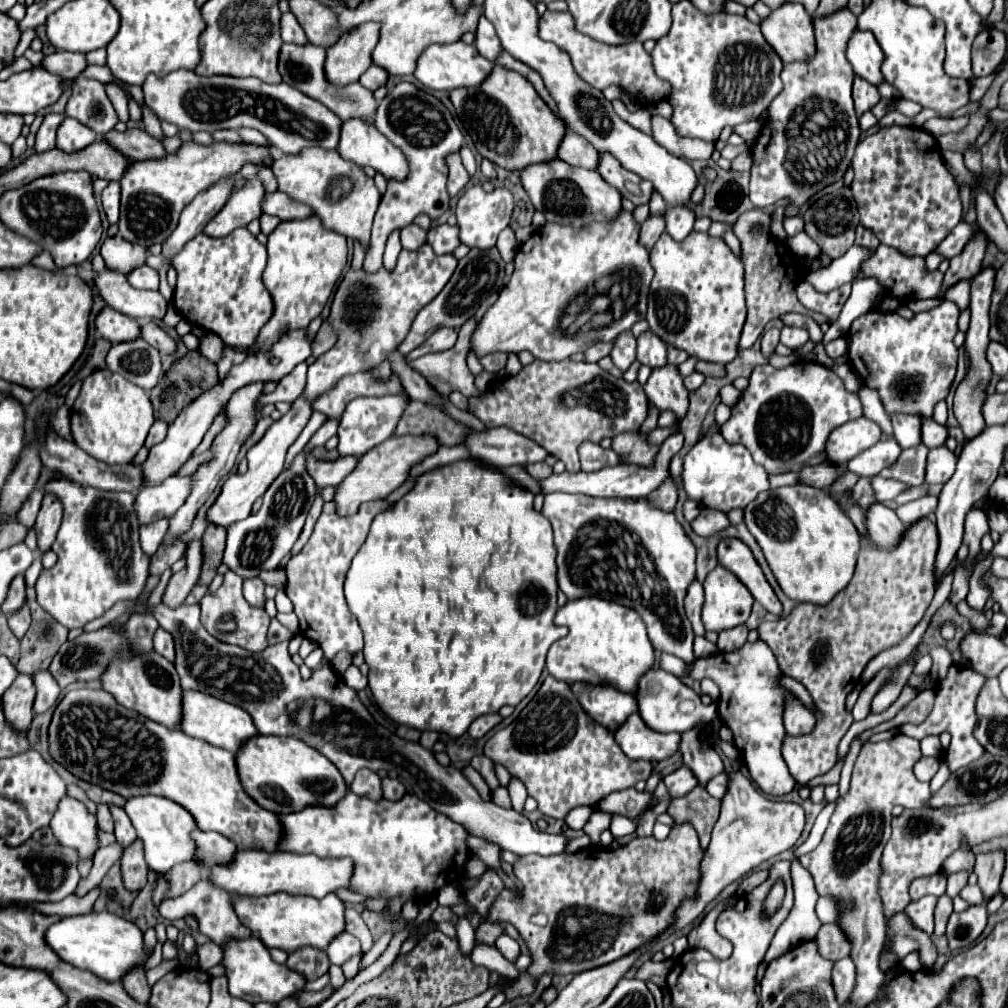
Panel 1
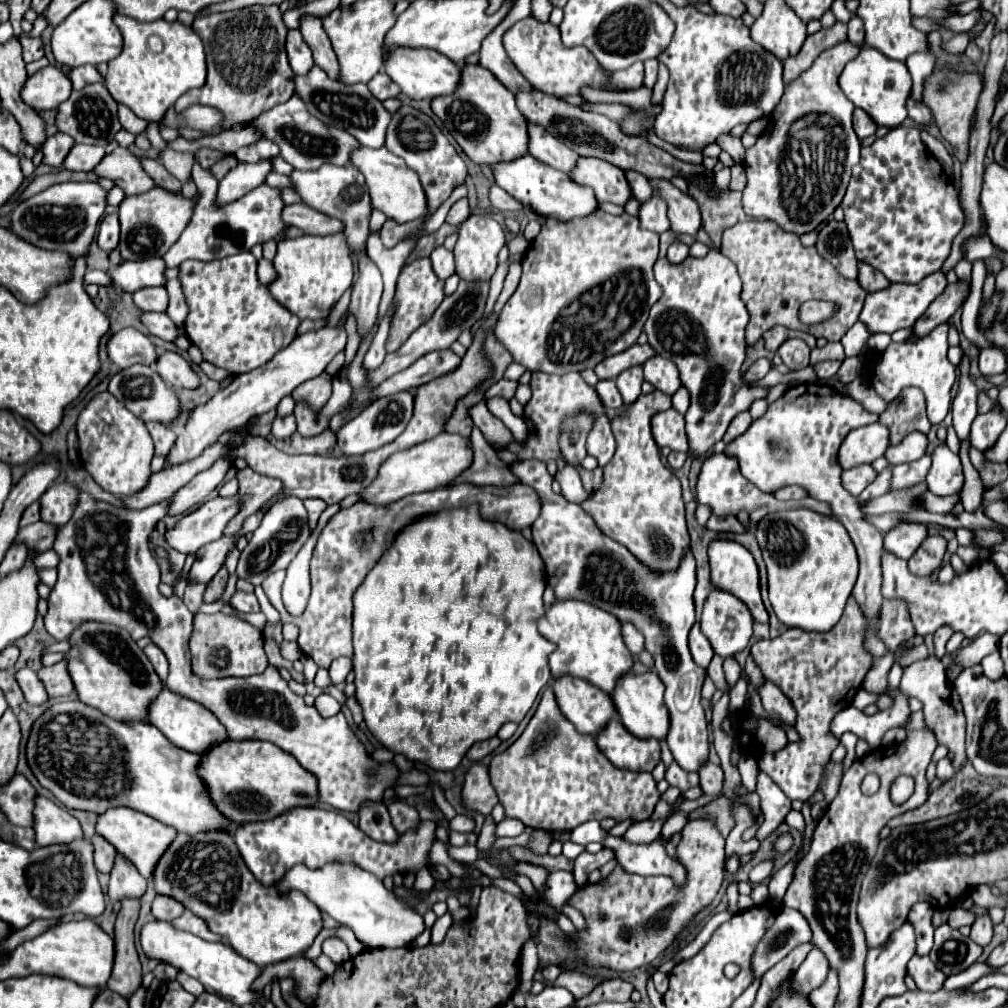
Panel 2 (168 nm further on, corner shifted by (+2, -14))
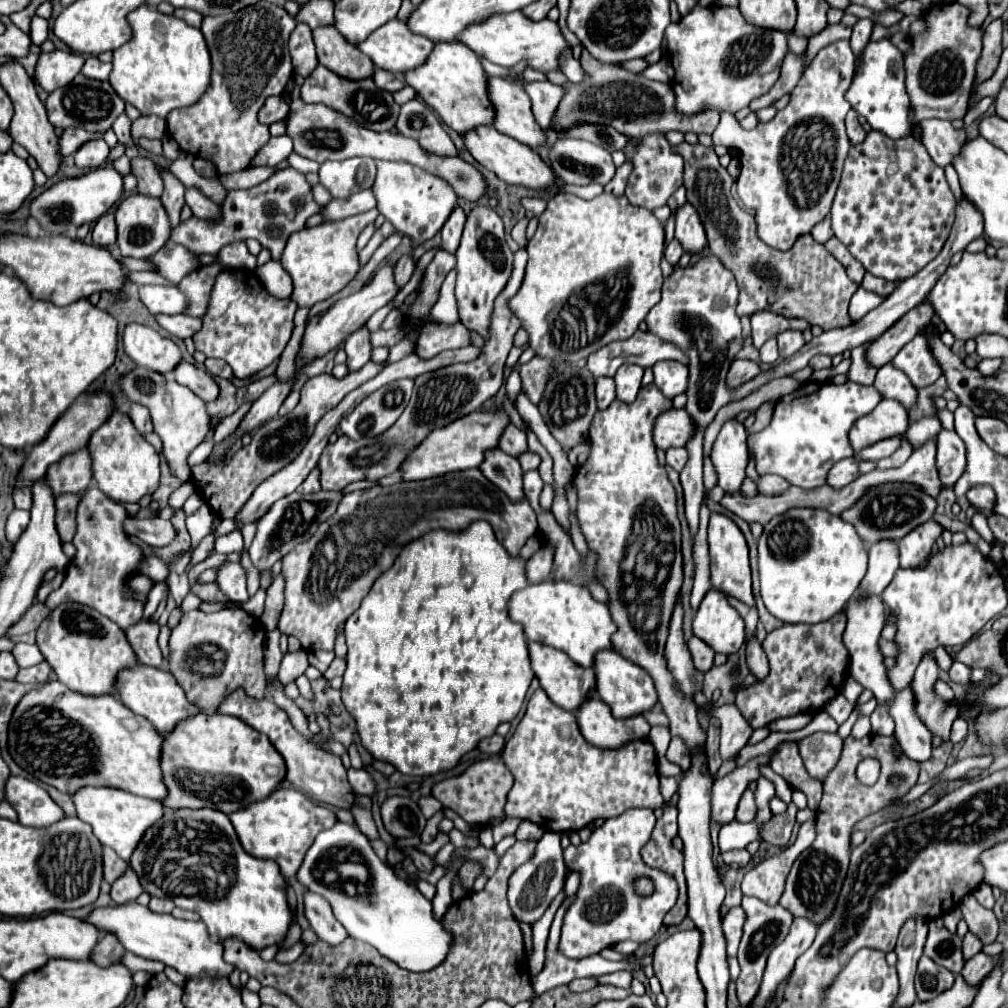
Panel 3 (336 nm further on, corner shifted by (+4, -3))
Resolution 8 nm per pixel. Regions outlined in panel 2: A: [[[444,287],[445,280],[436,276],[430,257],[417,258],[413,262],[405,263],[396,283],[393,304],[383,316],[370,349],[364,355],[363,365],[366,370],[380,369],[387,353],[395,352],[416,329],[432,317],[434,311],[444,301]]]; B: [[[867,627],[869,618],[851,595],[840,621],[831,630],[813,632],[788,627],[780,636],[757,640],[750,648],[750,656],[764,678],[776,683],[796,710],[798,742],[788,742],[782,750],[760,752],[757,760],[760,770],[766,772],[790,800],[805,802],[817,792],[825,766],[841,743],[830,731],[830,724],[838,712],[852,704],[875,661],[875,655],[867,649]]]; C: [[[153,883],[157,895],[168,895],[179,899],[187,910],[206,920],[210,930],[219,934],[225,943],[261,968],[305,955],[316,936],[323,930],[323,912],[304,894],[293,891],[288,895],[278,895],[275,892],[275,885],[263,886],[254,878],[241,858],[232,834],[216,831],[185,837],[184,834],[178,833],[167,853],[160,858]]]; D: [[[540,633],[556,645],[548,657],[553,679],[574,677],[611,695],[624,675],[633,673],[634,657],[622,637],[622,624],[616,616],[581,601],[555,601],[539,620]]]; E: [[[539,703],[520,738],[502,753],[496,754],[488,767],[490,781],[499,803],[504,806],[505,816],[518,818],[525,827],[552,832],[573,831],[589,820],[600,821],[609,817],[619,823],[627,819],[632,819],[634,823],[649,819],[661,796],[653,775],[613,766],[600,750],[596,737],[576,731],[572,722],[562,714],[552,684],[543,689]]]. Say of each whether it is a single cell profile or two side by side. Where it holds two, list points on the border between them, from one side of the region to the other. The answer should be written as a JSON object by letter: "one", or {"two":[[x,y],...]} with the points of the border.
{"A":{"two":[[392,306],[384,343],[387,352]]},"B":"one","C":"one","D":"one","E":"one"}

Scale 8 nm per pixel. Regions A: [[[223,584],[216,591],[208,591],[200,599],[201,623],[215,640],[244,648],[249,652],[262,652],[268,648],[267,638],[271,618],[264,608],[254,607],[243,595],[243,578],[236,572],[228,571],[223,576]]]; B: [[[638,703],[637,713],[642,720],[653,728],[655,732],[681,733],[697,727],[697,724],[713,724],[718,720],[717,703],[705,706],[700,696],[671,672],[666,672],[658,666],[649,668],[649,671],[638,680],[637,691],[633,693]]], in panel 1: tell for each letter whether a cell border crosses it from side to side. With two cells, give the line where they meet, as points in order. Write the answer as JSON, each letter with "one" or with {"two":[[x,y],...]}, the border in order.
{"A":"one","B":"one"}

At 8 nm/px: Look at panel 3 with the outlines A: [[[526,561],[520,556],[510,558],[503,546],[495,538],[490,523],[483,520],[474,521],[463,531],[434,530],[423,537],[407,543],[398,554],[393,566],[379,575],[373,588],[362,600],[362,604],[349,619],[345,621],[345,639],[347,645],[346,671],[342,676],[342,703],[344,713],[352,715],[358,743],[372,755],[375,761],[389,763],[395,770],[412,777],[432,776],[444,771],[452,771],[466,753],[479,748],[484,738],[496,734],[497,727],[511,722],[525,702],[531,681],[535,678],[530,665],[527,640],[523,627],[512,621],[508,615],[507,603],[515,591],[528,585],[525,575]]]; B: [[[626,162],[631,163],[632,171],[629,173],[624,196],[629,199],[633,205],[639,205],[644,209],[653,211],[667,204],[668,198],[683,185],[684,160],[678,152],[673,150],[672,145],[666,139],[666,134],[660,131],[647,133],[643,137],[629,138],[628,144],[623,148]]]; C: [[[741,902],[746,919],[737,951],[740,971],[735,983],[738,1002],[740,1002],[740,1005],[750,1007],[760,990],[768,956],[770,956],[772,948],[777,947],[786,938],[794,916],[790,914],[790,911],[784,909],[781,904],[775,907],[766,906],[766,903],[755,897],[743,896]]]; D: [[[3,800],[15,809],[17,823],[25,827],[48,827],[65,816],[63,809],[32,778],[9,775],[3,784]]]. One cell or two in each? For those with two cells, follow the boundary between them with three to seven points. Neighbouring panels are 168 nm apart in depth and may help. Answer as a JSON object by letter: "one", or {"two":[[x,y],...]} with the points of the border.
{"A":"one","B":"one","C":"one","D":"one"}

